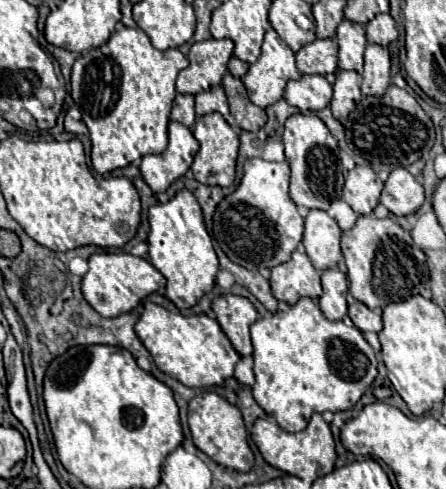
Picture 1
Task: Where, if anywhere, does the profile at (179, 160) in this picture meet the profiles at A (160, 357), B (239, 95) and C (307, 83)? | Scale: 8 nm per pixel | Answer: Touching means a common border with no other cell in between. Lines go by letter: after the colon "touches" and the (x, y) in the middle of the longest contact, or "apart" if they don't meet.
A: apart
B: apart
C: apart

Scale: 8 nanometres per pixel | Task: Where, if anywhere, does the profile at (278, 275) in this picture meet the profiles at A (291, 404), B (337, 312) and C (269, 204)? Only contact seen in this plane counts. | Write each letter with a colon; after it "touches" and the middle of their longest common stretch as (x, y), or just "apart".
A: touches (305, 296)
B: touches (321, 286)
C: touches (286, 260)

